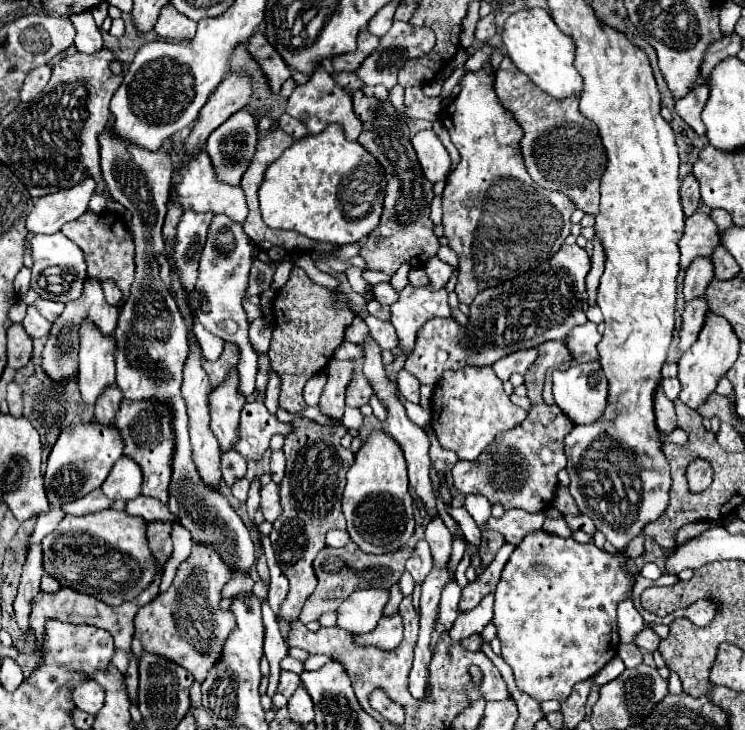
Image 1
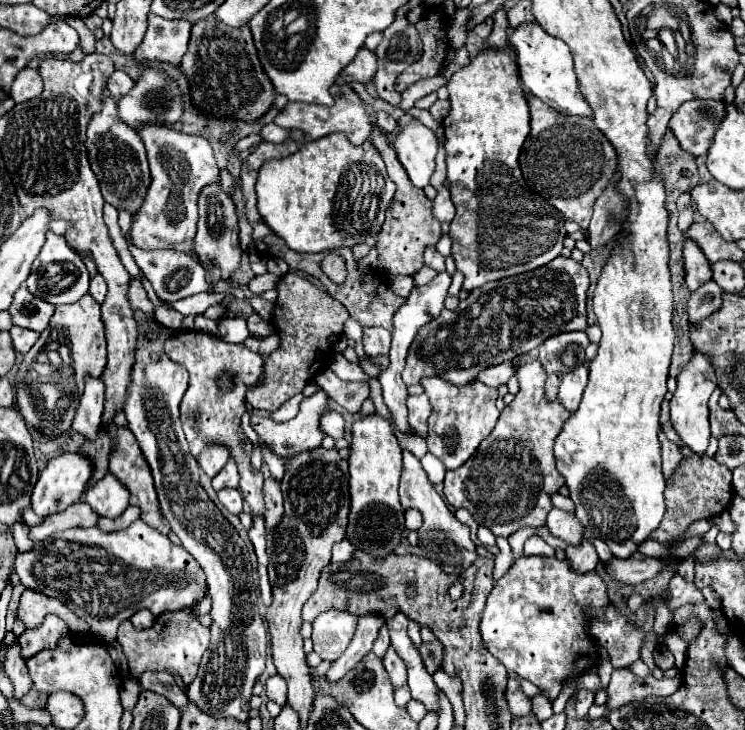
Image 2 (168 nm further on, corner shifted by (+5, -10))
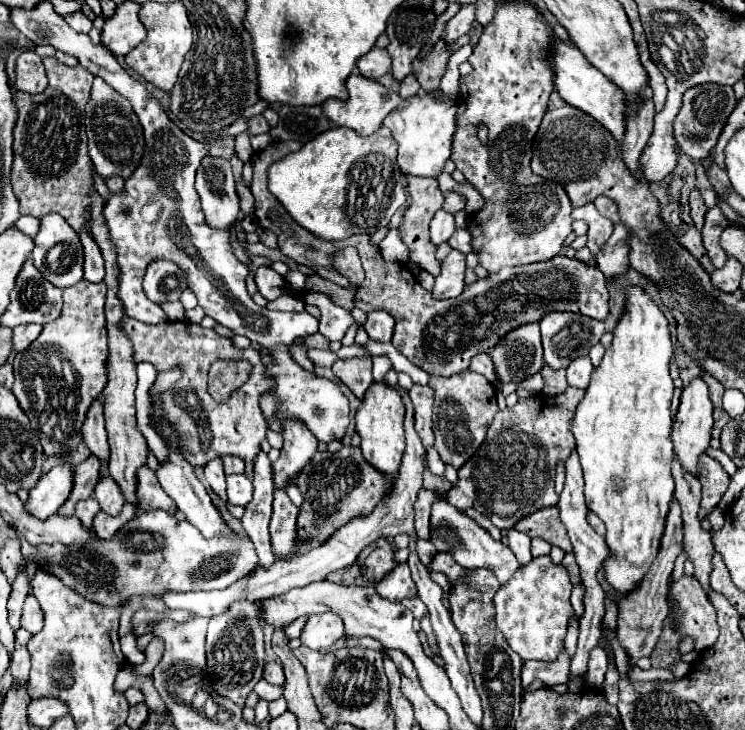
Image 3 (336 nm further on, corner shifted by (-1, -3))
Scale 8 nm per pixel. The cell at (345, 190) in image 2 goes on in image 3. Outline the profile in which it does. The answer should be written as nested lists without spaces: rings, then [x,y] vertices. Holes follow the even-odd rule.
[[[331,127],[323,135],[305,143],[297,153],[283,157],[269,169],[269,191],[283,203],[299,225],[307,227],[321,239],[337,241],[363,231],[371,235],[377,231],[377,225],[385,227],[393,213],[407,201],[405,177],[401,175],[395,157],[397,143],[387,127],[379,127],[379,131],[369,137],[355,135],[349,127]]]

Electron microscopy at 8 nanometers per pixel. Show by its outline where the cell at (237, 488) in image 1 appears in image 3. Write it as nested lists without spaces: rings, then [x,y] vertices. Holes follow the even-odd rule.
[[[229,475],[227,477],[227,497],[233,505],[247,505],[251,501],[253,485],[245,475]]]

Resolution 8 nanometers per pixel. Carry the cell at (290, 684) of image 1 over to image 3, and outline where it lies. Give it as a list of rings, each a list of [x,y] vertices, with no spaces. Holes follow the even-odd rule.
[[[267,663],[265,669],[263,669],[263,679],[273,683],[273,685],[283,685],[285,683],[283,667],[279,663]]]

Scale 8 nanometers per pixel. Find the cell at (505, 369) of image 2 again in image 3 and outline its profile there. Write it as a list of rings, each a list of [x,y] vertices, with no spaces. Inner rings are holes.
[[[479,353],[479,355],[475,355],[475,357],[471,359],[469,369],[471,369],[471,371],[475,371],[475,373],[485,375],[489,381],[497,381],[495,367],[493,367],[493,363],[491,363],[491,359],[489,359],[489,355],[487,355],[487,353]]]

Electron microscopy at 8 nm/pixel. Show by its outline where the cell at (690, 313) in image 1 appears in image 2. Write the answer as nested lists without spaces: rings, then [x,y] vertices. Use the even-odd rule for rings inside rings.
[[[713,280],[691,292],[691,298],[687,302],[689,324],[697,324],[705,320],[709,314],[713,314],[721,306],[721,294],[723,290]]]

